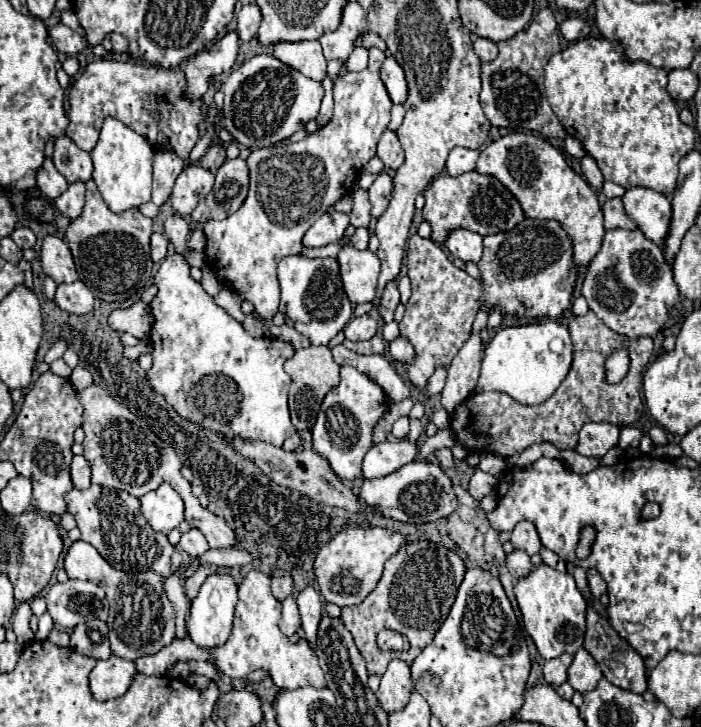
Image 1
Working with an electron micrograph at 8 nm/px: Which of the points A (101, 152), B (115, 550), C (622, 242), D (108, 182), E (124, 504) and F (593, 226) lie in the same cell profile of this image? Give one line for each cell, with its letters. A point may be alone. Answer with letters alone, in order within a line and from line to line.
A D
B E
C
F

